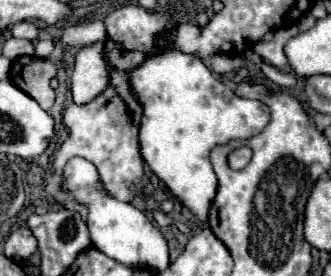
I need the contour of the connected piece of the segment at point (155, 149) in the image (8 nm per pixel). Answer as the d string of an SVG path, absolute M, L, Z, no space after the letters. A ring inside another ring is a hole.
M178 49L148 55L148 59L130 73L130 85L142 105L138 139L144 163L198 221L206 221L212 197L216 197L216 175L208 159L210 149L260 133L260 129L268 125L268 105L238 97L204 61Z

